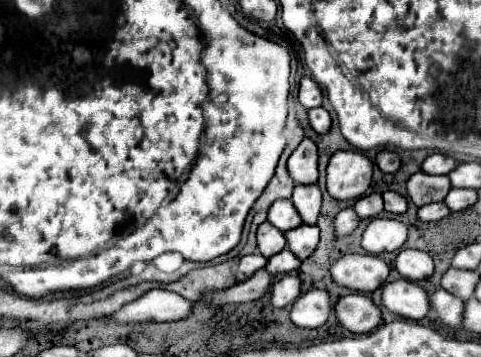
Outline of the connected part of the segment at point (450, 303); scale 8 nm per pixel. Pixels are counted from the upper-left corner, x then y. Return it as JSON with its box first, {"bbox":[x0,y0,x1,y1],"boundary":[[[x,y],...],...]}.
{"bbox":[430,289,464,327],"boundary":[[[436,289],[430,297],[430,307],[438,313],[440,321],[450,327],[458,327],[462,323],[462,309],[464,301],[458,301],[458,297],[446,293],[444,289]]]}

